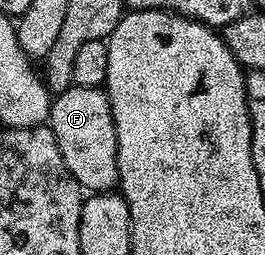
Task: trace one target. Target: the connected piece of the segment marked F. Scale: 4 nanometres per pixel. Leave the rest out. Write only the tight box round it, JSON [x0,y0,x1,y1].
[50,85,120,192]

